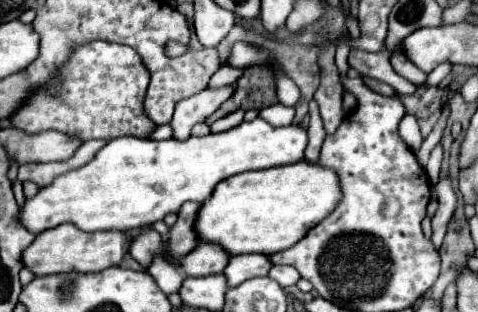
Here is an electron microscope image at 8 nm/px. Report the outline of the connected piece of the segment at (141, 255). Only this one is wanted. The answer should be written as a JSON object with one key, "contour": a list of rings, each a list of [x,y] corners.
{"contour":[[[144,226],[144,228],[140,228],[140,234],[132,238],[128,252],[134,260],[138,260],[142,264],[142,268],[148,268],[152,262],[152,256],[164,252],[162,238],[152,226]]]}

